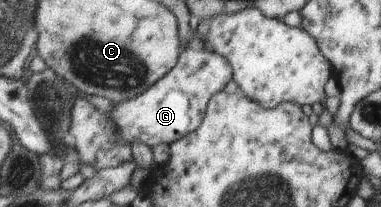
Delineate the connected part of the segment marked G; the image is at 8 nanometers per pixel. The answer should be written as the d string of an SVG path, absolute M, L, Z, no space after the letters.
M200 41L195 42L184 49L177 67L157 84L141 96L118 102L111 108L110 116L118 126L116 138L130 147L133 142L142 142L150 148L178 143L181 136L188 136L202 126L214 96L223 92L230 80L233 80L230 62L224 56L202 48Z

